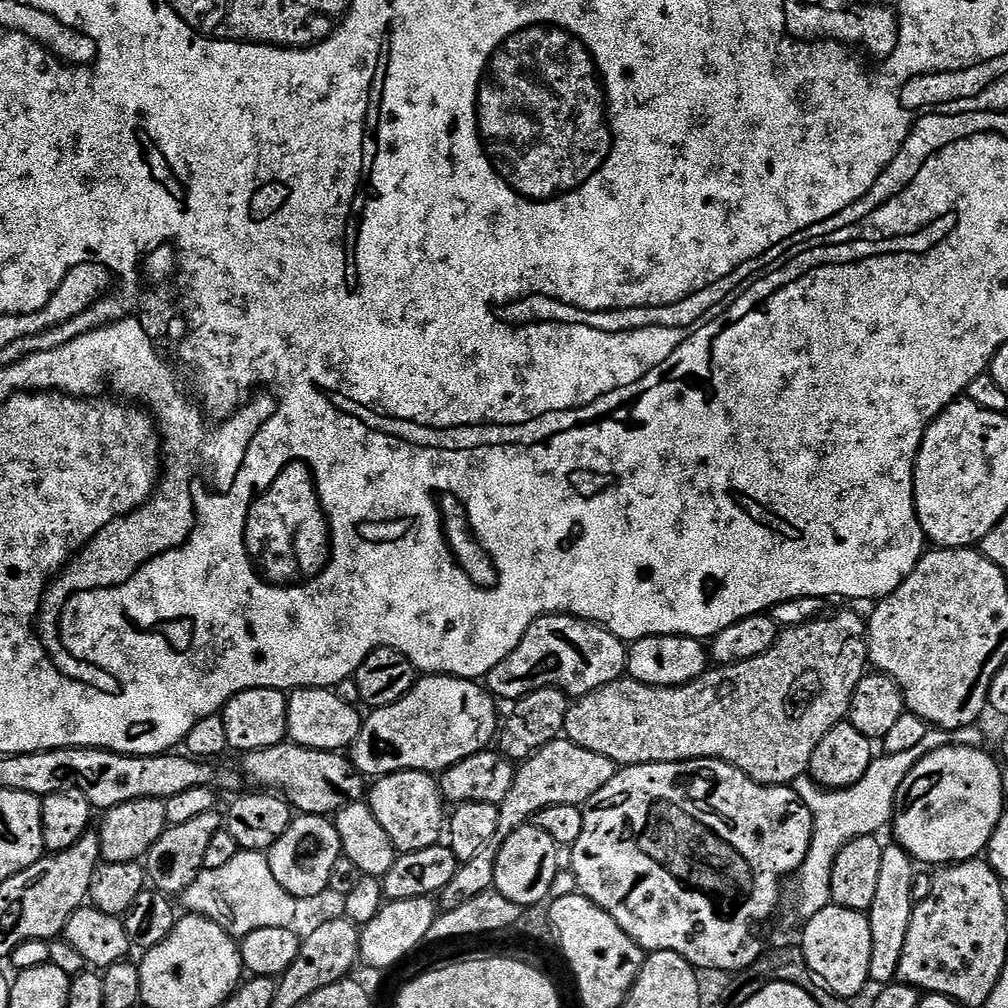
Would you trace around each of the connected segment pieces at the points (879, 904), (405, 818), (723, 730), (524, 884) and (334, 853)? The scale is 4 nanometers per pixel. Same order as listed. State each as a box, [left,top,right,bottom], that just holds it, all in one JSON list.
[[866,843,918,986],[366,772,446,853],[563,612,870,785],[495,823,559,908],[267,814,342,900]]

